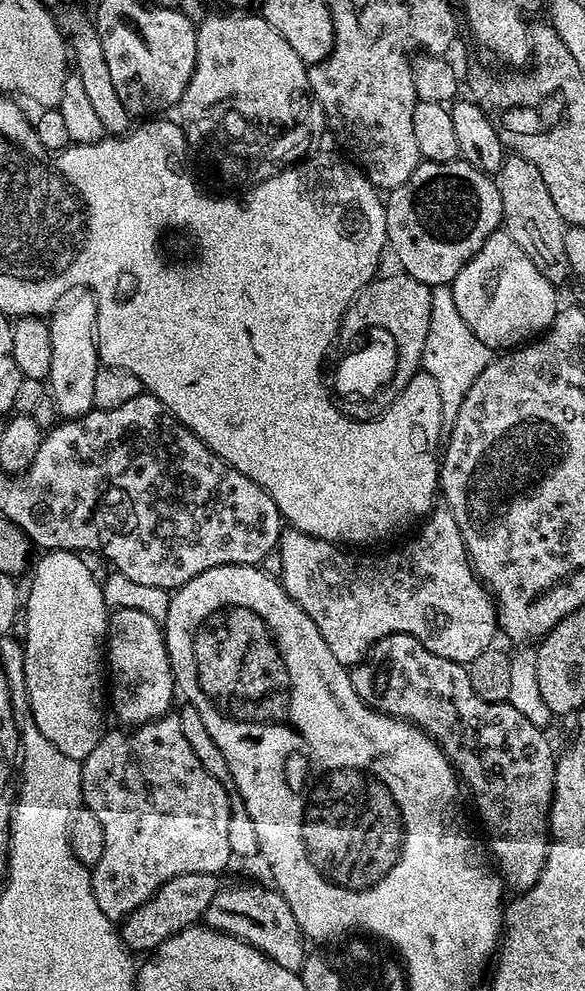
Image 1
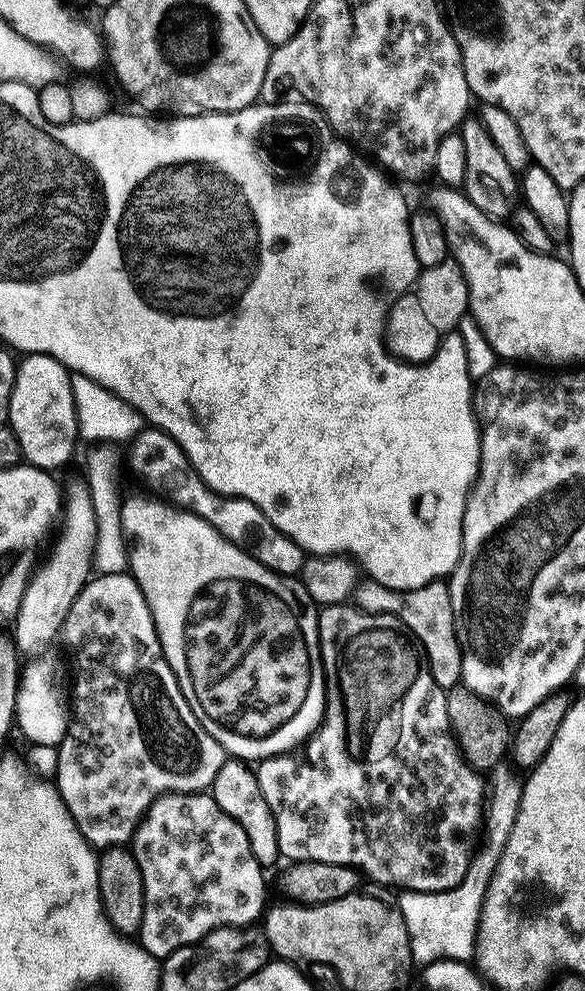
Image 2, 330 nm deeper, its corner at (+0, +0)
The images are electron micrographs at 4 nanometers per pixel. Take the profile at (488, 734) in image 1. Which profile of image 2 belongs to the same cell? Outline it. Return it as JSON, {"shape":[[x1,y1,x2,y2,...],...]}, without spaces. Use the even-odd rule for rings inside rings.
{"shape":[[351,603,343,604,326,604,319,609,318,612,318,638,320,639,320,661,324,664,324,695,326,697,326,707,324,709,324,721,321,722,319,728,316,729,314,735,307,741,308,760,295,760,295,755,285,754,283,756,272,756,268,760,259,761,255,765,254,771,258,780,258,787,262,790,262,795,266,798,266,803,270,806,270,812,274,816,274,823,277,827,277,850,279,855,288,862,299,862,301,860,309,860,310,862,326,862,327,864,344,864,347,868,355,868,359,870,365,877,368,876,376,884,393,884,396,890,436,892,449,891,451,888,458,886,463,880,463,876,467,872,468,863,470,861,470,850,468,852,468,843,476,836,482,828,482,821,486,815,486,780,480,776,481,773,464,761,464,756,460,753,460,745,456,743,456,737,452,735,452,727,450,726,450,718,446,714,446,692,440,687,439,680,434,678,434,674,430,674,430,666,428,659,424,656,424,649,420,647,420,643,416,641,415,636,408,631,408,627,400,621,396,616,385,616,383,614,373,614,370,612,362,612,359,608]]}

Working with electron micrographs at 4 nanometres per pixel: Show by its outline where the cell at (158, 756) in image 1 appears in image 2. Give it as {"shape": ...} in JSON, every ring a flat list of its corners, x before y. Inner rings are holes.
{"shape":[[165,792,149,805,136,833,130,841,130,851,142,870,144,883,144,913,140,922,138,943,151,956,163,958,187,944,199,944,215,928,252,926,263,917,264,874,258,858,250,848,245,830,226,814,211,794,204,792]]}

